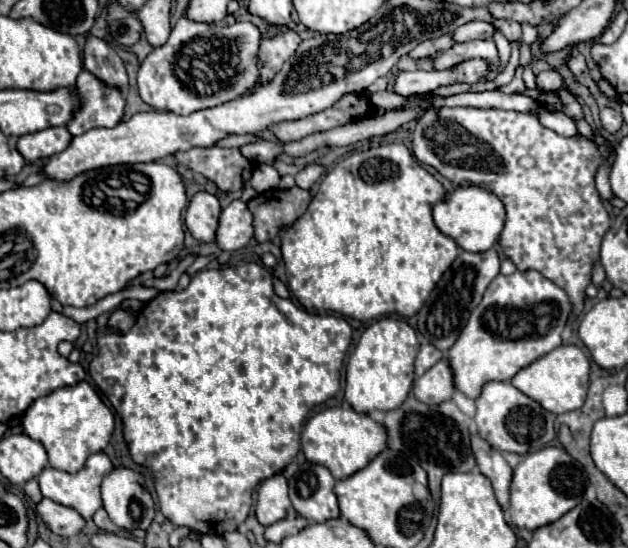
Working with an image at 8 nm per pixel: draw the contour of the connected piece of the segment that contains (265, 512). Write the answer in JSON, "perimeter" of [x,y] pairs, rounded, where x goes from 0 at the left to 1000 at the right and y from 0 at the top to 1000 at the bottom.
{"perimeter":[[[443,863],[430,874],[424,874],[411,896],[411,914],[408,914],[408,947],[417,958],[433,958],[446,947],[455,943],[462,929],[462,911],[459,911],[459,885],[455,874]]]}

